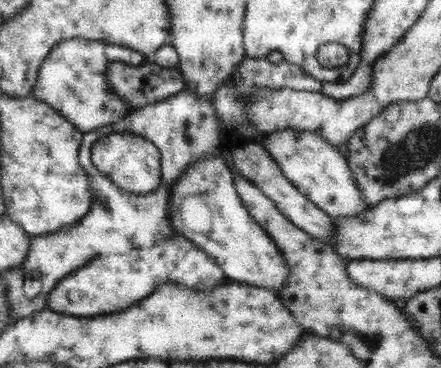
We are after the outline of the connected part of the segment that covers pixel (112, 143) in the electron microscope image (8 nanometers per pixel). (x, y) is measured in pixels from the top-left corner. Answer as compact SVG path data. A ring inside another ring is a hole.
M113 133L99 137L92 146L92 163L119 188L137 197L155 190L161 182L159 149L145 137L133 133Z

